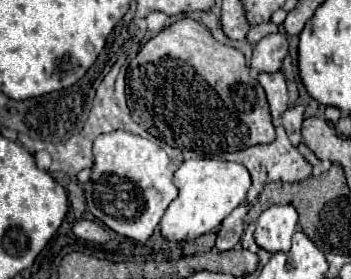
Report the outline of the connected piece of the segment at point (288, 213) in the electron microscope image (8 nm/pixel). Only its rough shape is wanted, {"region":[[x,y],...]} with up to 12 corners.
{"region":[[270,206],[256,222],[256,244],[290,250],[294,206]]}

